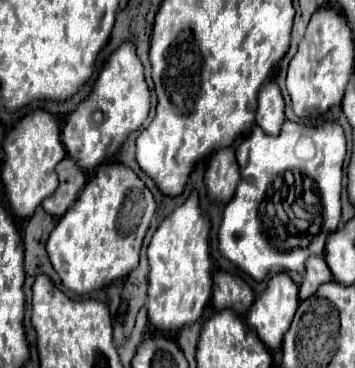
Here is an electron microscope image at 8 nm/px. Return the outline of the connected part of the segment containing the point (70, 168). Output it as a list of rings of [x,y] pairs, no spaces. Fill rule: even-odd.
[[[64,158],[58,164],[56,172],[60,178],[60,186],[50,198],[42,202],[42,208],[52,216],[62,216],[62,212],[66,212],[66,208],[70,208],[70,204],[74,204],[74,200],[78,198],[78,192],[86,184],[86,176],[72,158]]]

